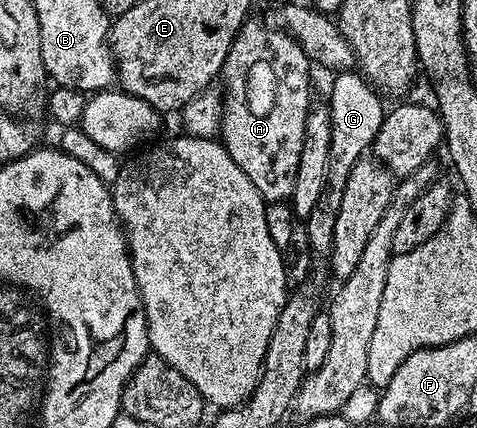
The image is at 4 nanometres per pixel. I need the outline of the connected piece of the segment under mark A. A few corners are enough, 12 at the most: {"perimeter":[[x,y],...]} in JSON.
{"perimeter":[[255,16],[221,68],[219,141],[266,203],[295,192],[309,57]]}

